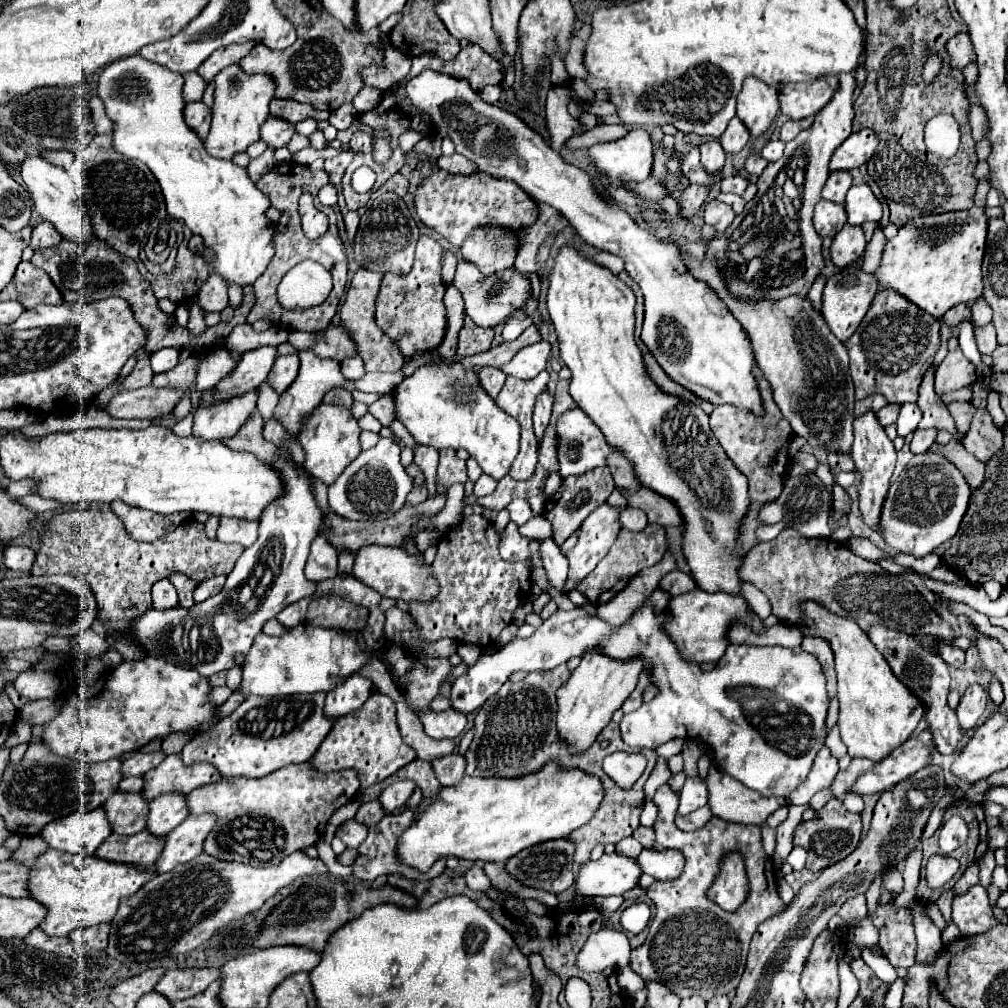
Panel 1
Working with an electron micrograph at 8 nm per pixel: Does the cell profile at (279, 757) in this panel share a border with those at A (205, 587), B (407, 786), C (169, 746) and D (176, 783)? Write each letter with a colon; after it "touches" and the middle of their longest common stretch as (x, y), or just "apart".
A: apart
B: apart
C: touches (186, 744)
D: touches (203, 762)

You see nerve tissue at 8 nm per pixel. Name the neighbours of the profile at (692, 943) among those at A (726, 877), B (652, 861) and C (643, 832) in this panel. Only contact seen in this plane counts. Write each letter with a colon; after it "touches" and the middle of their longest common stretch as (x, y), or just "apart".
A: touches (718, 874)
B: touches (683, 862)
C: touches (655, 836)

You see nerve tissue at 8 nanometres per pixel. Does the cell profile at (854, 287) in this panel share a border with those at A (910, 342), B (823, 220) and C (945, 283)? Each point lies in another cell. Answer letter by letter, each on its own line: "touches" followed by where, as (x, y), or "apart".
A: touches (862, 318)
B: apart
C: touches (876, 281)

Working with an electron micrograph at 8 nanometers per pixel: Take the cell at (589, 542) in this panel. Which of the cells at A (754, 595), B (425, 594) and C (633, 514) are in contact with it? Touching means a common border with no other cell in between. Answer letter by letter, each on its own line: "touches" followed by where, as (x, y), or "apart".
A: apart
B: apart
C: touches (619, 518)

